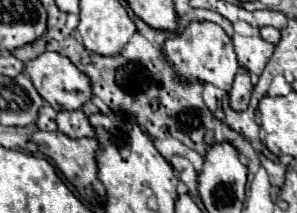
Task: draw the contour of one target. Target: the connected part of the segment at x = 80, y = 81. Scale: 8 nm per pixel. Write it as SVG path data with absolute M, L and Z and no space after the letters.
M44 52L36 60L26 62L26 74L32 78L38 94L56 110L80 110L92 98L92 82L68 58L56 52Z

